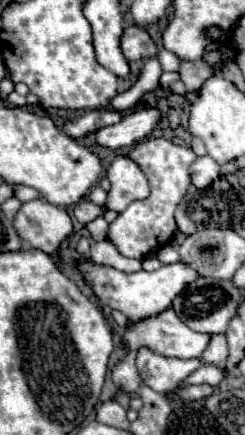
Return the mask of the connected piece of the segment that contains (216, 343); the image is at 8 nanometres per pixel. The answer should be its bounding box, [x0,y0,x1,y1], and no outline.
[201,335,229,369]

